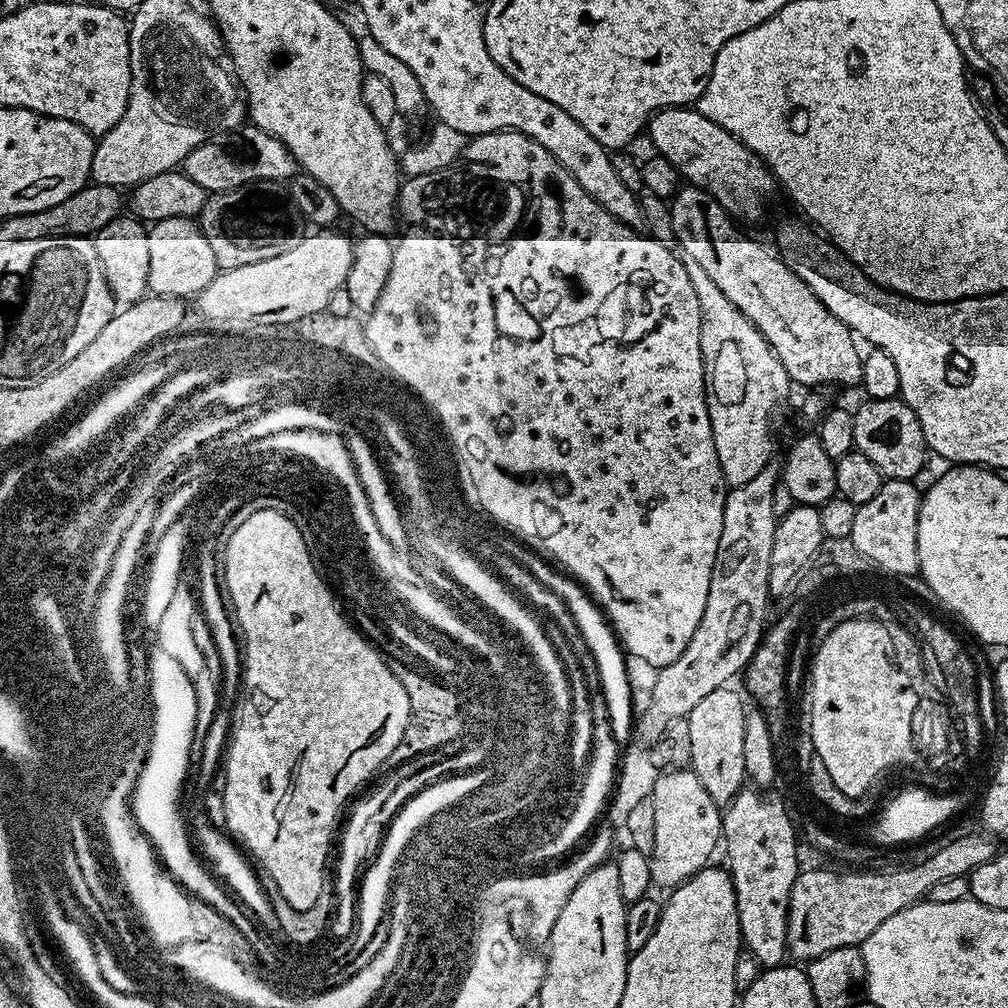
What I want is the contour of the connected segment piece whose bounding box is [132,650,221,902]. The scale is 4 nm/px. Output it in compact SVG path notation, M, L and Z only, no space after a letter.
M152 650L148 654L147 683L152 684L150 704L154 715L151 717L148 757L144 760L144 768L136 779L136 790L132 793L132 814L136 818L136 825L148 837L155 855L164 859L164 864L168 867L167 875L179 887L181 884L186 891L193 892L200 899L197 901L216 902L212 900L219 898L221 885L207 867L204 869L200 865L201 857L192 853L192 844L188 841L188 832L184 829L184 820L180 817L179 806L176 805L180 800L184 776L189 775L190 738L194 734L196 717L192 677L189 669L174 658L159 650Z

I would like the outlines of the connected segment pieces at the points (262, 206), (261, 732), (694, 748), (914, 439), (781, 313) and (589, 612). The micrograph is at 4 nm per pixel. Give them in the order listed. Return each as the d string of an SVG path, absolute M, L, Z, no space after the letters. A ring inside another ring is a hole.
M271 180L211 193L200 211L198 223L204 231L206 242L210 242L210 250L214 250L216 267L220 270L266 262L266 258L278 258L278 254L294 250L302 238L299 210L292 205L292 197L287 191Z
M258 510L257 512L252 512L250 518L240 520L237 525L237 528L235 525L228 533L228 545L225 546L225 560L222 565L222 584L226 589L227 599L230 601L230 608L234 613L235 623L238 625L239 635L242 637L242 691L239 693L239 696L241 695L240 705L237 706L236 712L234 708L230 716L230 739L226 745L226 755L222 760L222 776L224 772L224 787L222 787L222 793L225 800L224 828L230 833L231 839L235 841L257 865L260 863L261 866L265 868L263 871L266 875L270 878L274 878L274 882L278 882L278 890L282 890L282 898L286 898L286 902L290 902L290 906L294 906L294 910L310 910L321 903L323 896L320 895L324 892L324 867L328 864L328 851L332 848L332 835L336 832L336 823L339 822L340 815L344 812L344 807L346 807L345 812L349 807L348 799L350 799L375 772L379 773L381 771L383 763L386 762L386 758L389 757L390 752L394 750L394 748L398 746L398 742L402 740L403 732L406 730L408 722L413 719L412 707L410 706L410 698L406 698L406 690L402 690L402 682L400 681L399 675L391 668L388 668L384 657L372 647L371 643L369 643L365 637L356 631L355 627L346 619L345 613L343 611L340 613L339 610L336 609L336 600L334 598L336 596L334 595L333 589L329 587L323 577L316 572L312 560L313 555L308 551L308 547L302 538L302 534L298 530L298 526L294 526L294 522L290 522L290 518L286 518L286 514L282 514L278 510Z
M725 686L706 694L686 718L690 733L690 770L705 786L711 800L721 806L737 795L746 780L743 753L746 706L742 704L741 693L730 689Z
M869 400L863 401L864 405L854 412L854 442L855 451L866 454L870 462L879 470L881 477L890 480L917 479L916 475L924 468L926 445L922 426L910 410L910 406L903 400Z
M677 188L670 207L672 232L680 243L679 251L742 310L744 317L759 330L761 341L782 362L793 385L805 384L808 390L819 389L819 384L859 385L862 352L856 349L857 337L814 298L810 286L791 272L771 247L763 248L758 241L743 236L736 229L737 221L702 188Z
M564 574L559 575L554 577L552 582L550 581L550 588L560 596L560 600L568 608L569 614L576 623L579 639L584 639L584 644L588 647L593 662L596 663L596 676L600 679L598 692L604 696L610 730L613 732L616 743L624 746L632 736L632 684L628 681L628 668L624 665L626 653L596 601L575 579Z

